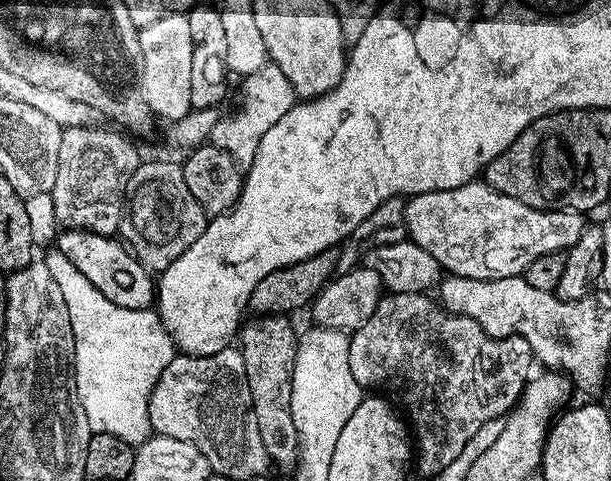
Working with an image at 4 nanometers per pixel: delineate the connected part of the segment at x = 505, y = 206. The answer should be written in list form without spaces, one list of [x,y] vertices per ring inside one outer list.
[[[483,179],[473,180],[468,185],[461,187],[453,187],[453,191],[433,191],[410,198],[403,206],[403,221],[407,224],[408,238],[413,243],[417,243],[417,247],[425,247],[425,251],[429,251],[429,255],[433,255],[433,259],[437,259],[440,270],[457,277],[468,277],[474,281],[496,281],[497,279],[526,274],[529,263],[533,263],[533,259],[541,259],[541,255],[546,253],[561,253],[570,249],[573,243],[577,243],[577,239],[581,239],[581,231],[585,227],[585,217],[582,213],[574,213],[571,209],[525,207],[525,203],[517,203],[517,199],[509,199],[509,195],[501,195],[496,189],[489,187],[486,180]]]

